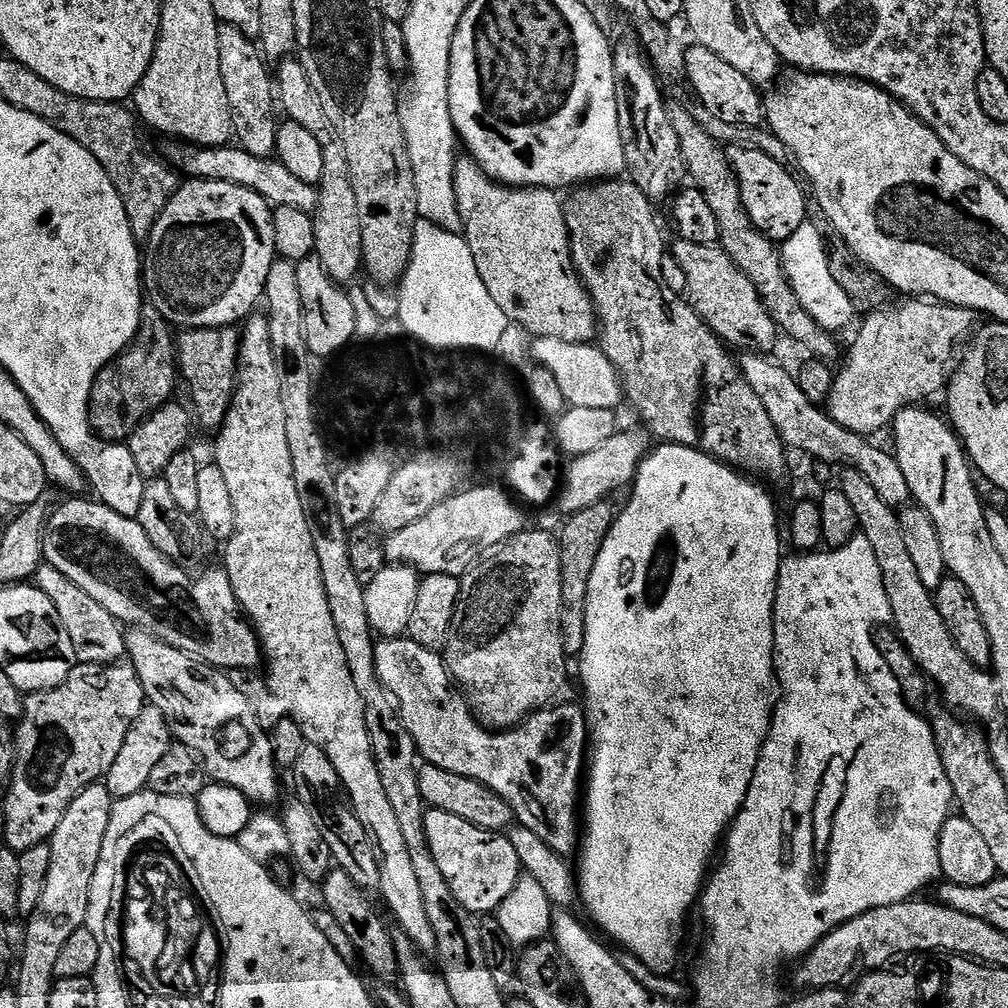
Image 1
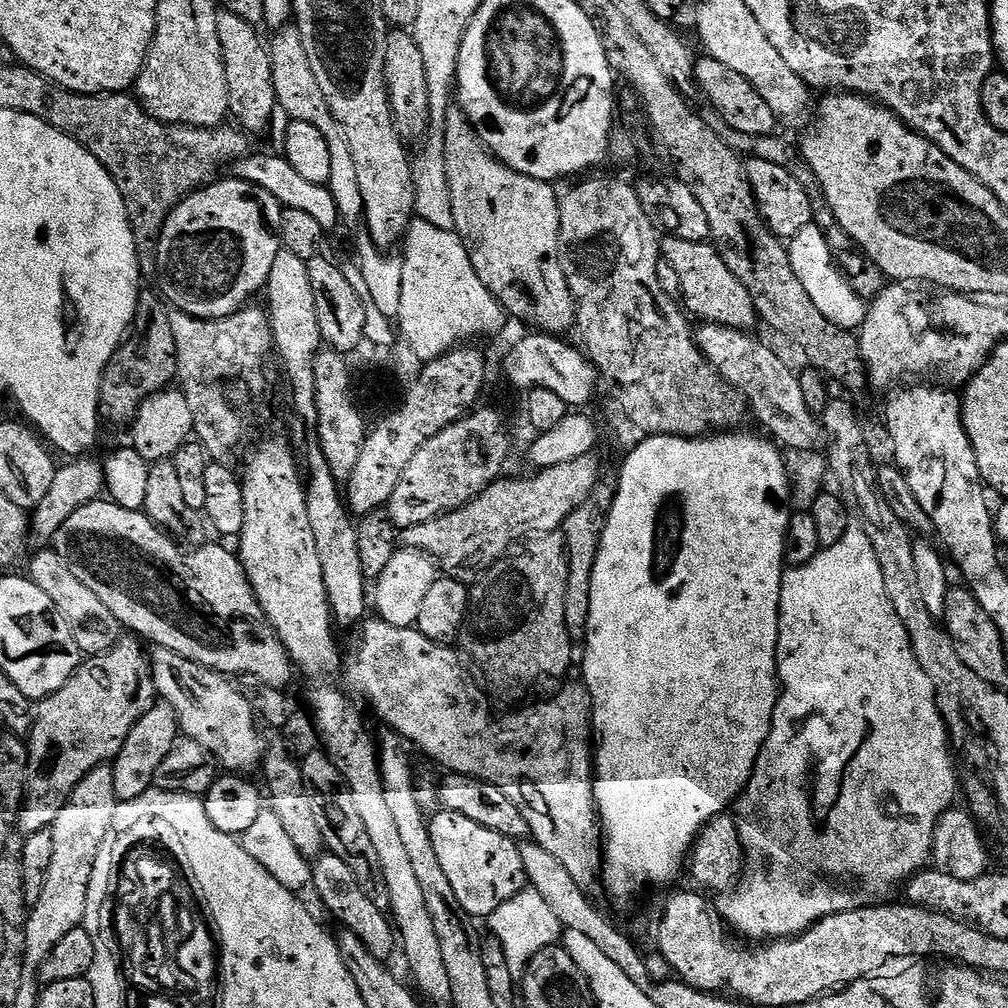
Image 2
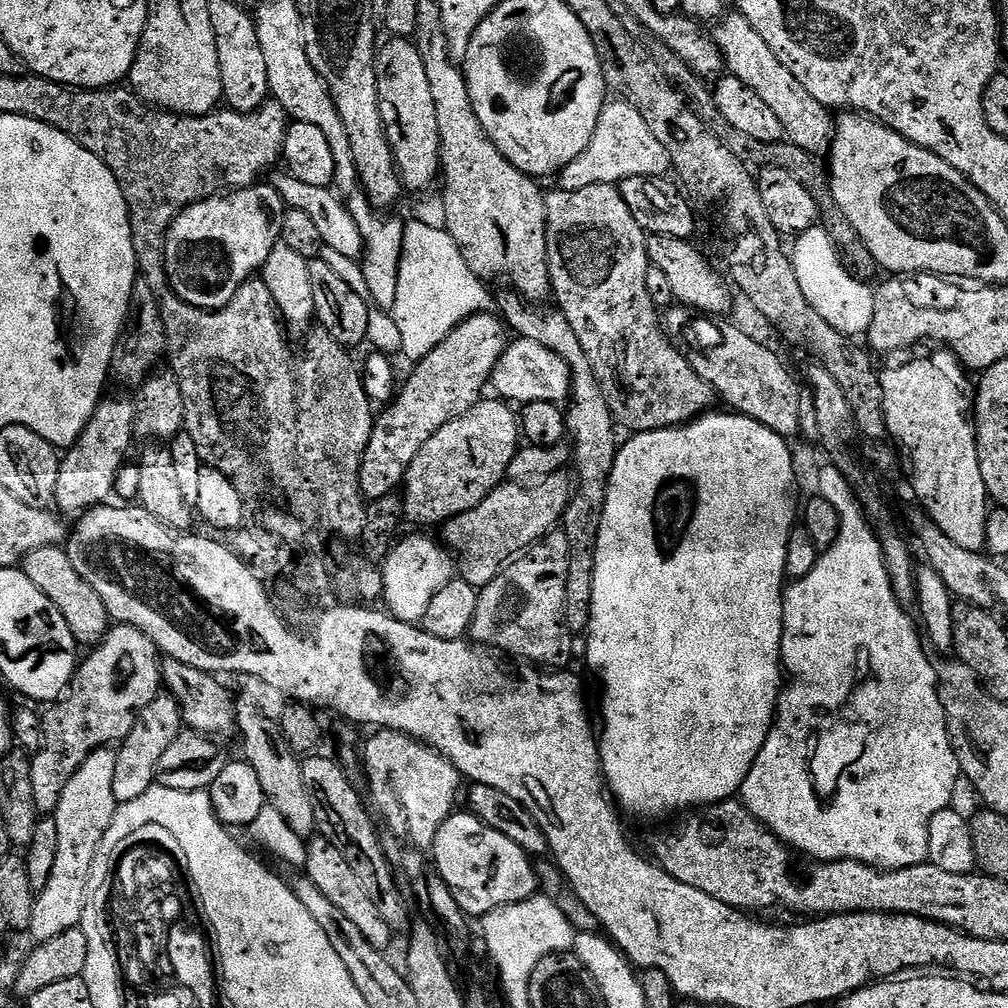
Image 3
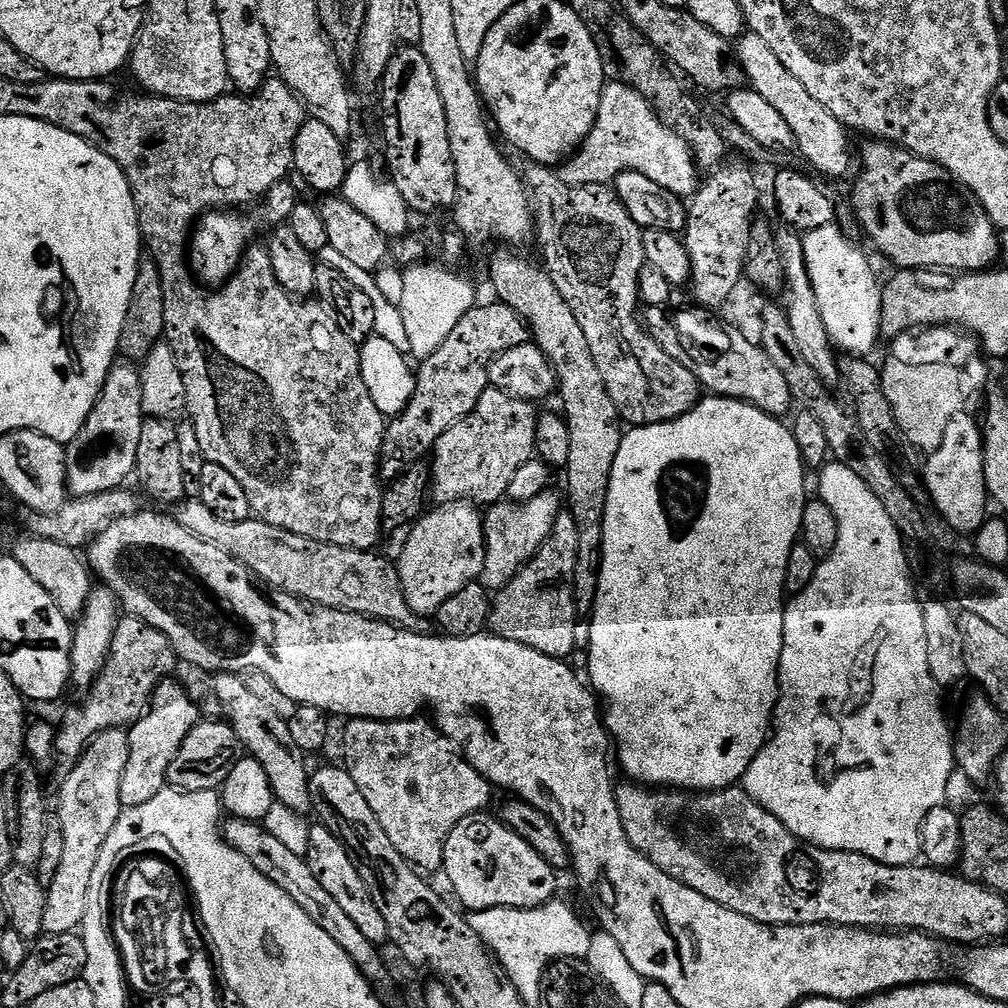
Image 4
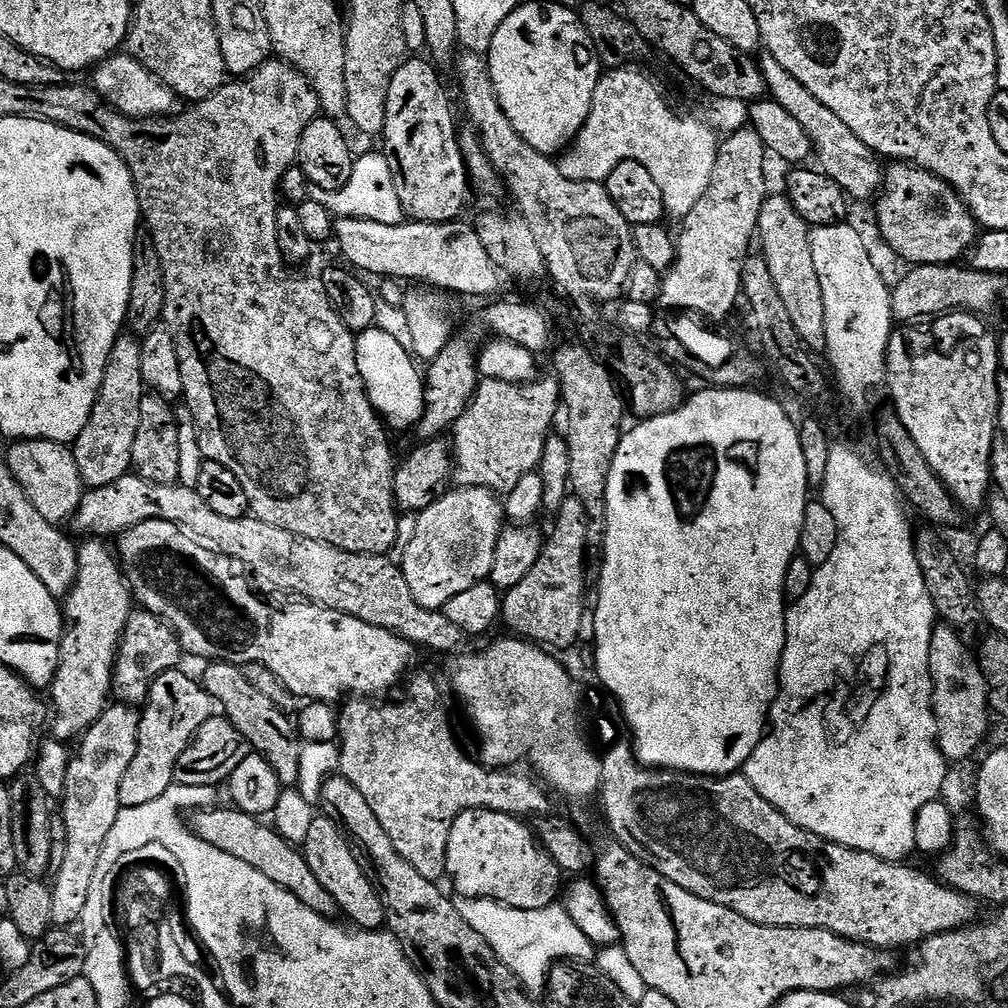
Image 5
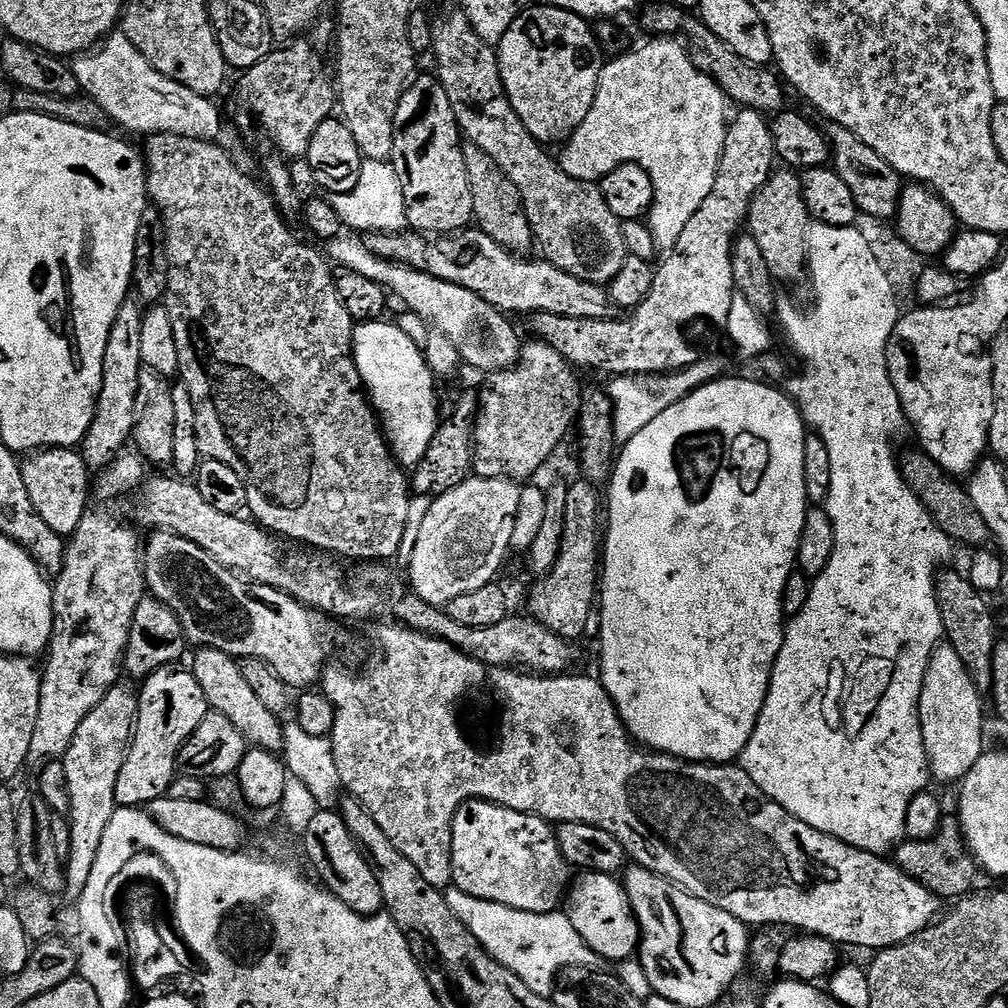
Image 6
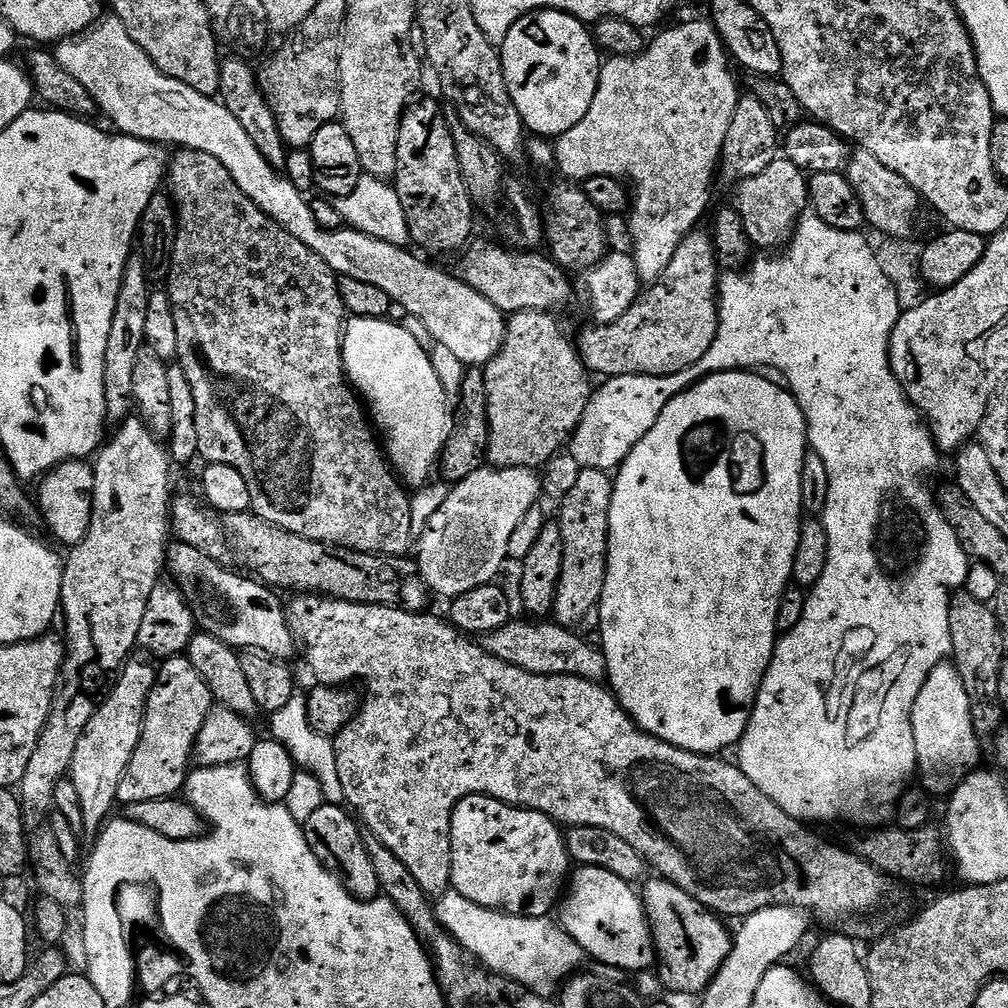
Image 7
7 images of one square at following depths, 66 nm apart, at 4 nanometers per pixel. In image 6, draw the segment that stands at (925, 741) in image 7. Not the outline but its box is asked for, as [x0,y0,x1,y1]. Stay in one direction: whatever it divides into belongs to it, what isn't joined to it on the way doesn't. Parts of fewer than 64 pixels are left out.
[920,642,986,785]

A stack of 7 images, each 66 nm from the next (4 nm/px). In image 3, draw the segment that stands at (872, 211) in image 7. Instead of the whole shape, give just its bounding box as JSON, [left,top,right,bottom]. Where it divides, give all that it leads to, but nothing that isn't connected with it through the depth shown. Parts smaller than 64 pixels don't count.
[714,11,834,154]

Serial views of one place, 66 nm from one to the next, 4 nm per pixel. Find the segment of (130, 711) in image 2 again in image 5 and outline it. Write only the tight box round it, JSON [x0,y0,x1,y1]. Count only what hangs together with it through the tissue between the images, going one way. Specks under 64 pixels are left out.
[112,610,182,706]

